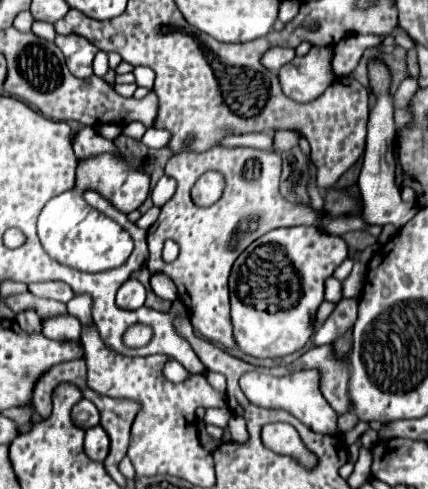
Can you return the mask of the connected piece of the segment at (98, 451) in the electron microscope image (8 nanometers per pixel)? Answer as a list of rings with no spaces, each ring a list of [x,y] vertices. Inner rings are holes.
[[[93,426],[85,432],[85,454],[91,460],[103,462],[109,454],[109,444],[111,444],[111,440],[101,426]]]

